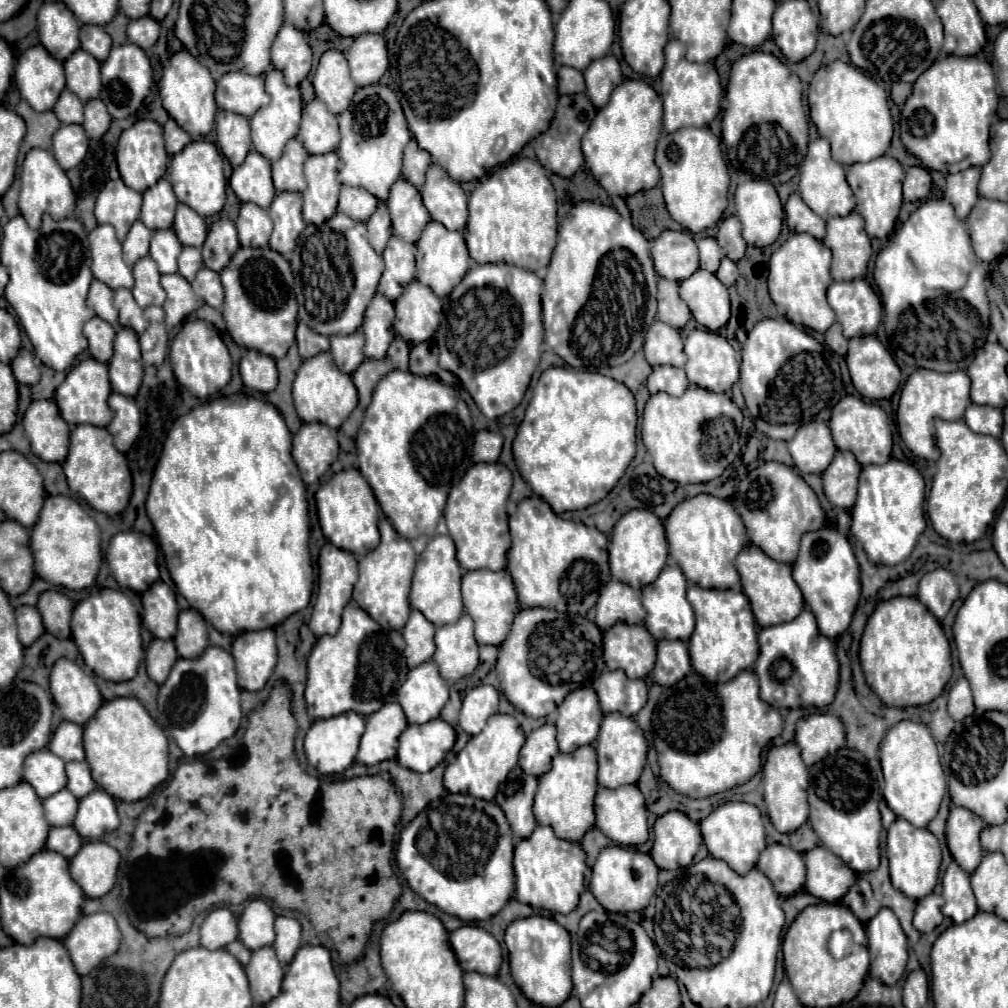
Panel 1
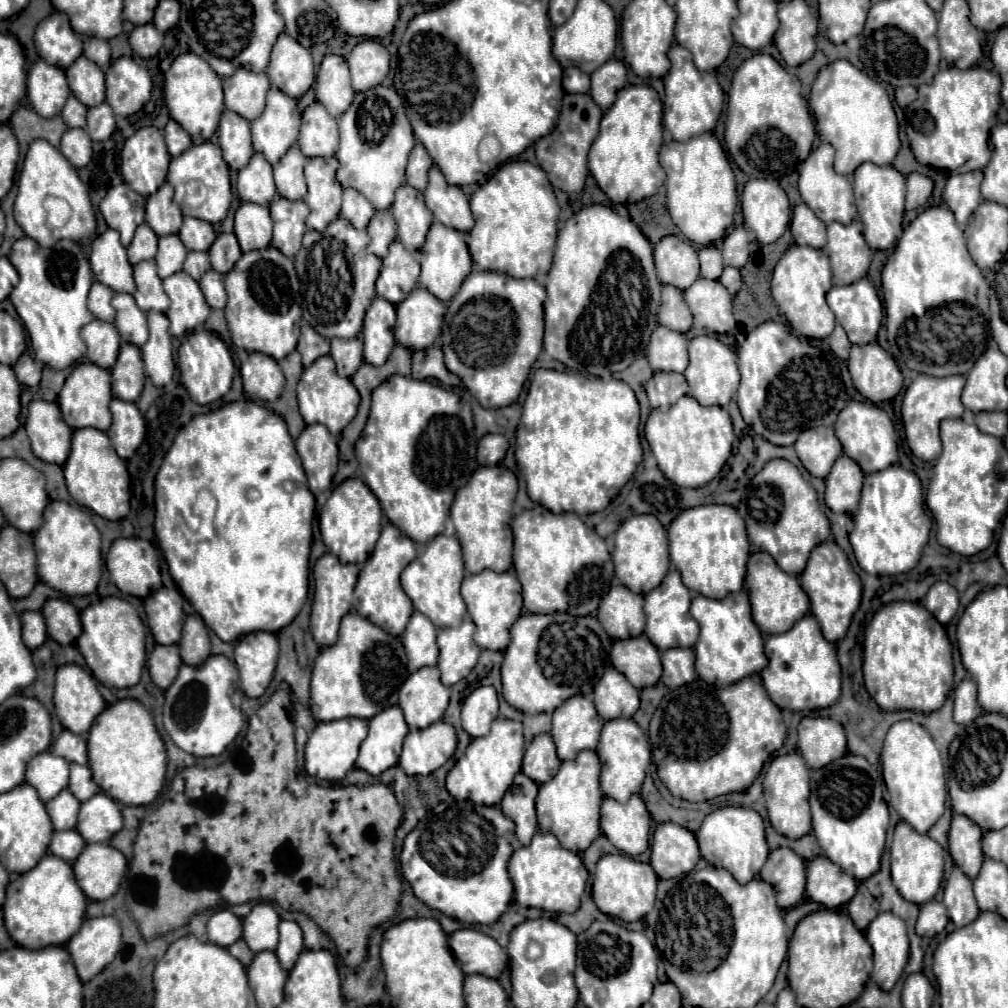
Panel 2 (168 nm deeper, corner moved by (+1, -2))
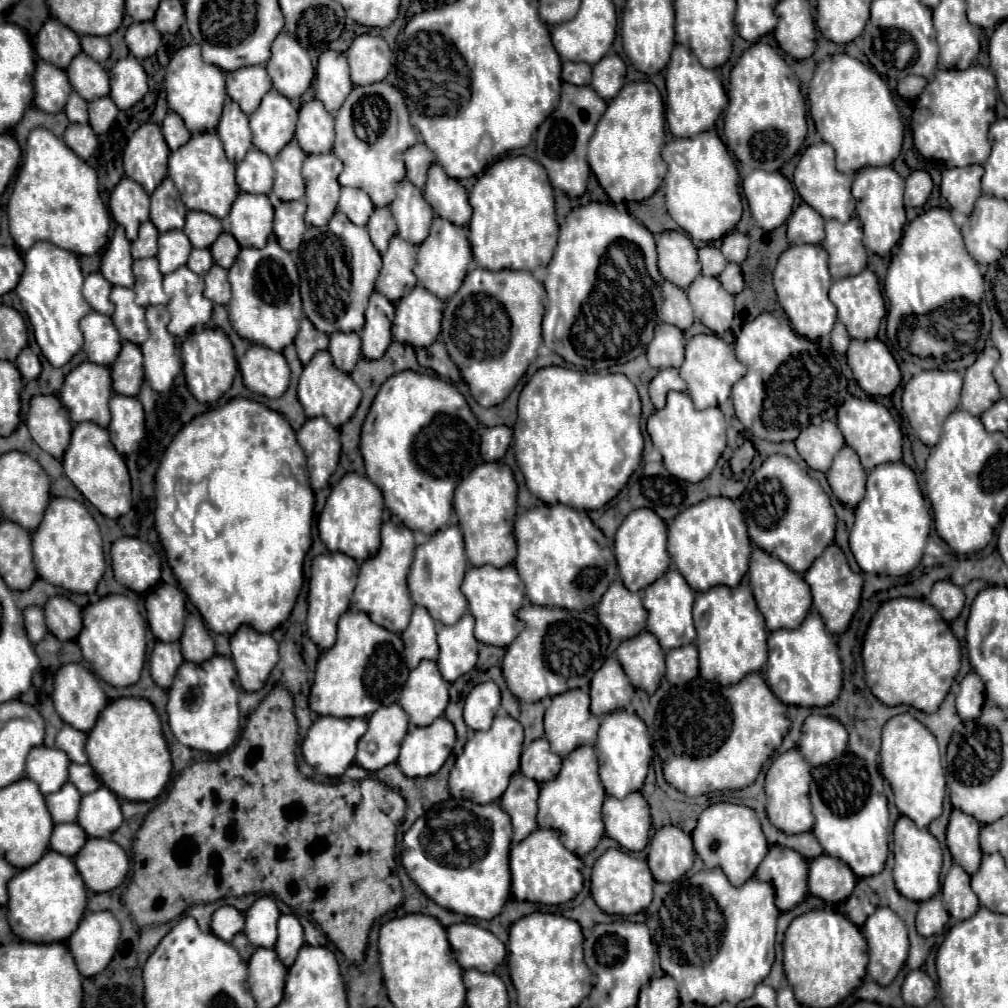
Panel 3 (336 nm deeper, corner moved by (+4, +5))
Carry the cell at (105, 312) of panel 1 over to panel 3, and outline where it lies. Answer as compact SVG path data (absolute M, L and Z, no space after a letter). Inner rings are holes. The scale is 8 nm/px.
M92 272L86 276L84 280L84 288L82 288L82 294L86 298L86 302L96 310L96 312L102 312L106 316L112 316L114 312L114 304L110 302L110 290L112 290L112 284L100 274L100 272Z

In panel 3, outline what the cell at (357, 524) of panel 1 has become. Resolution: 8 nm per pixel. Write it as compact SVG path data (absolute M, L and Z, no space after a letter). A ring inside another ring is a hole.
M348 472L342 480L332 488L324 510L318 518L320 540L326 544L330 552L342 552L358 562L374 556L380 548L380 524L382 524L382 492L366 478L356 472Z

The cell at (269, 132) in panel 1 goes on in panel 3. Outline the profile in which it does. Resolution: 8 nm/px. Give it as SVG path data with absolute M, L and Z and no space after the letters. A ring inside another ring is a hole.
M274 88L262 98L258 110L250 116L250 130L252 130L252 144L266 152L266 156L274 158L292 138L294 126L298 120L298 110L292 102L274 92Z

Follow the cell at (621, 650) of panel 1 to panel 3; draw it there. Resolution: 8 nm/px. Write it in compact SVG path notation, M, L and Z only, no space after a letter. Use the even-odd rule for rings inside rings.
M650 632L624 640L616 648L616 658L636 688L654 692L664 676L664 650Z

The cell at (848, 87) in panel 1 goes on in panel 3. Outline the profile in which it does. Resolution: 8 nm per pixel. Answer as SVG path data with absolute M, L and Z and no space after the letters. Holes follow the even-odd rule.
M848 54L820 62L808 88L810 116L816 130L836 150L836 168L854 174L862 166L888 166L900 154L904 126L888 84L870 66Z

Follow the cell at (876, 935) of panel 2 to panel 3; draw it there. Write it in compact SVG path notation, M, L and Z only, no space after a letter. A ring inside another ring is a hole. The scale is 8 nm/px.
M876 908L864 922L864 938L868 942L868 974L888 986L908 956L908 930L904 920L890 908Z

